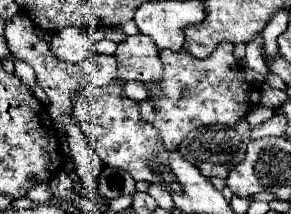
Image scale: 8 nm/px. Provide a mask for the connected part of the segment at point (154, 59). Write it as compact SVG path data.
M143 33L129 37L117 47L119 69L117 77L123 81L159 83L163 79L163 63L155 41Z

